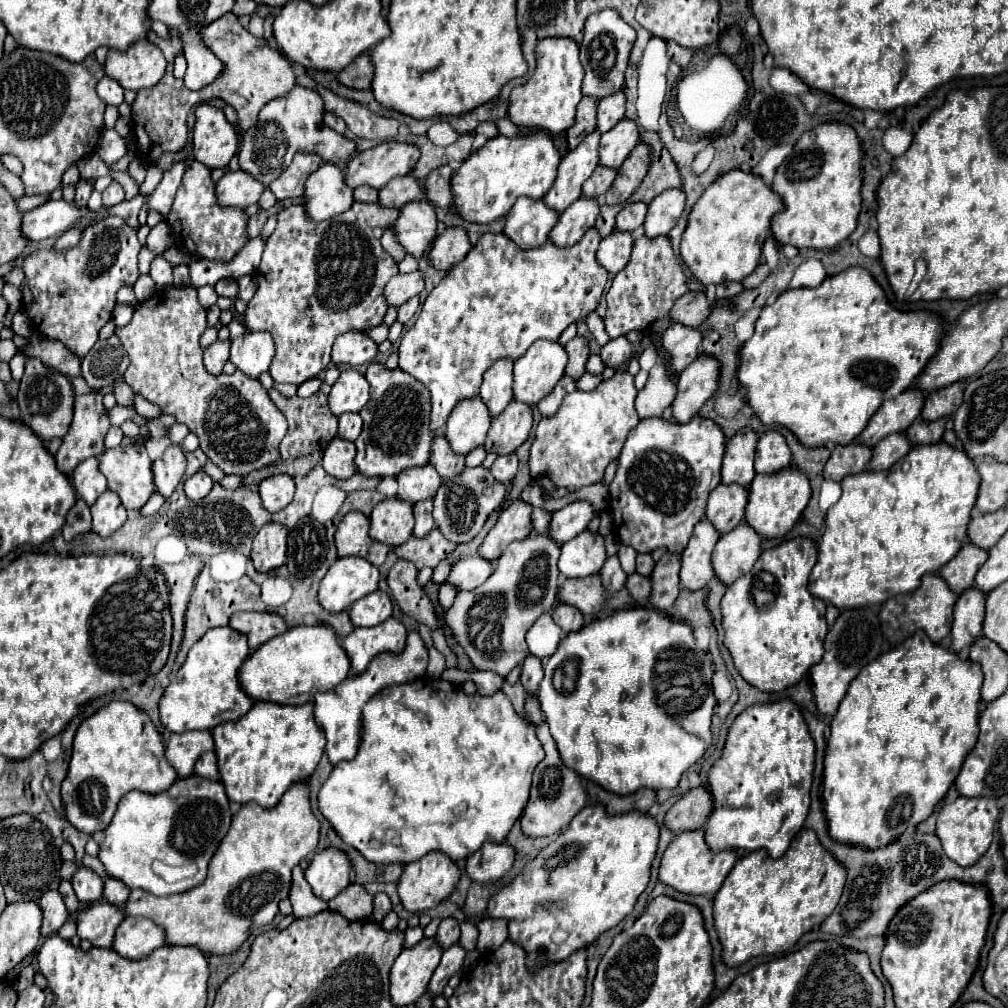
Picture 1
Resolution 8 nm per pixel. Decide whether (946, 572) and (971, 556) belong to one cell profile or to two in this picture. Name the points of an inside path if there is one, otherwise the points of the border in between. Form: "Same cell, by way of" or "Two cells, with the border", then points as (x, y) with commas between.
Same cell, by way of (958, 564)

